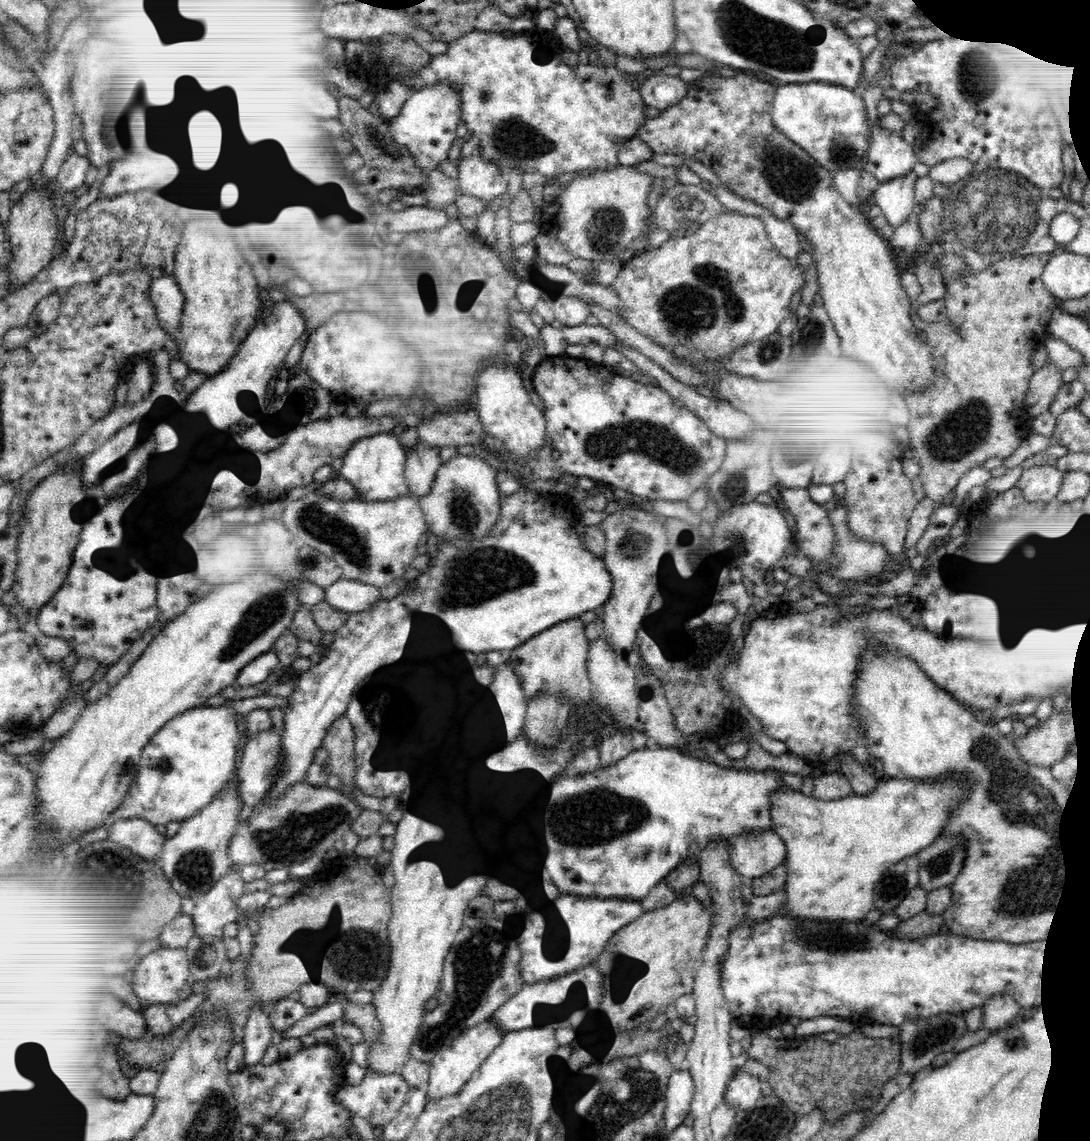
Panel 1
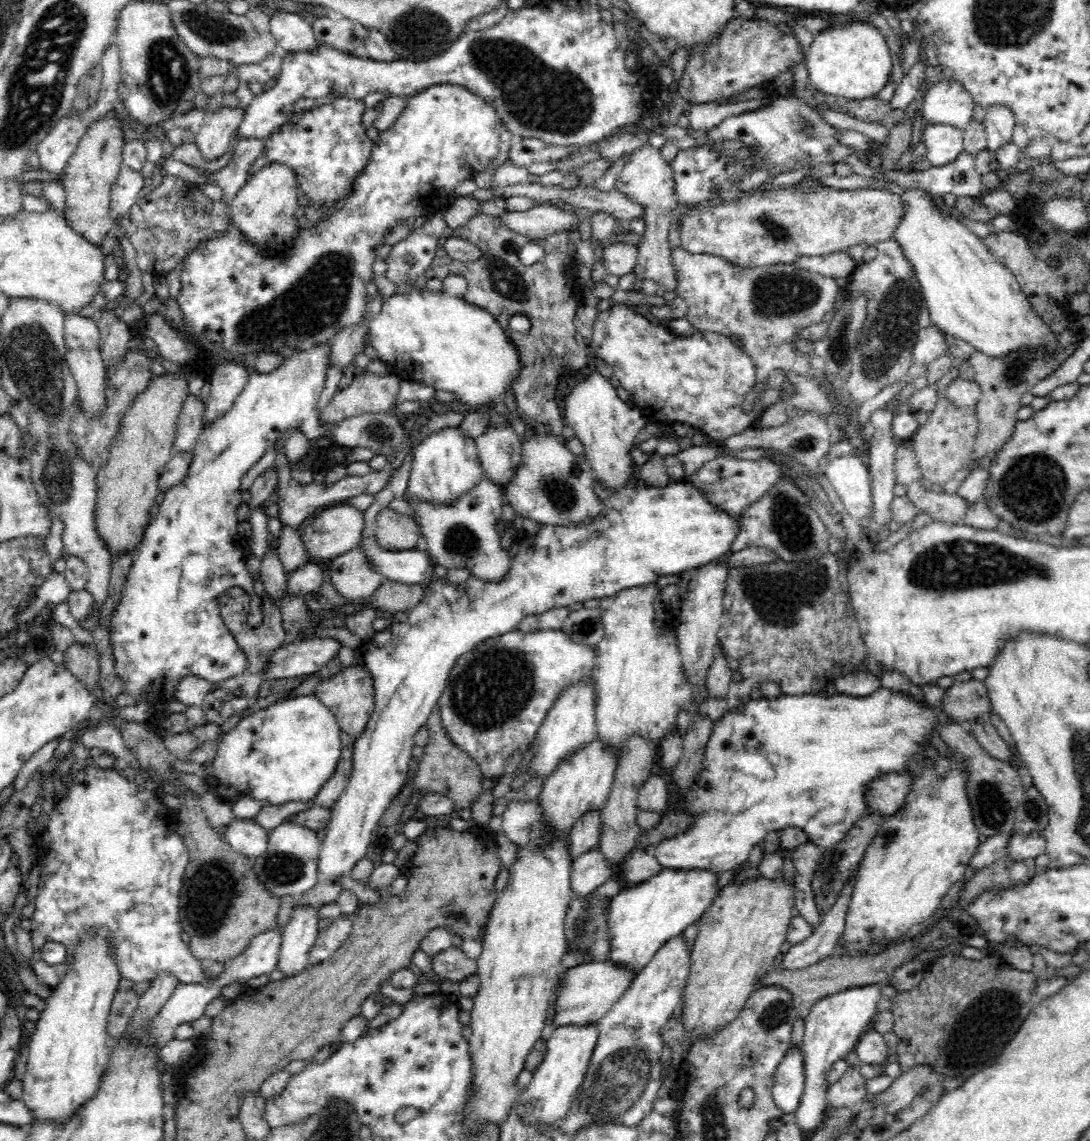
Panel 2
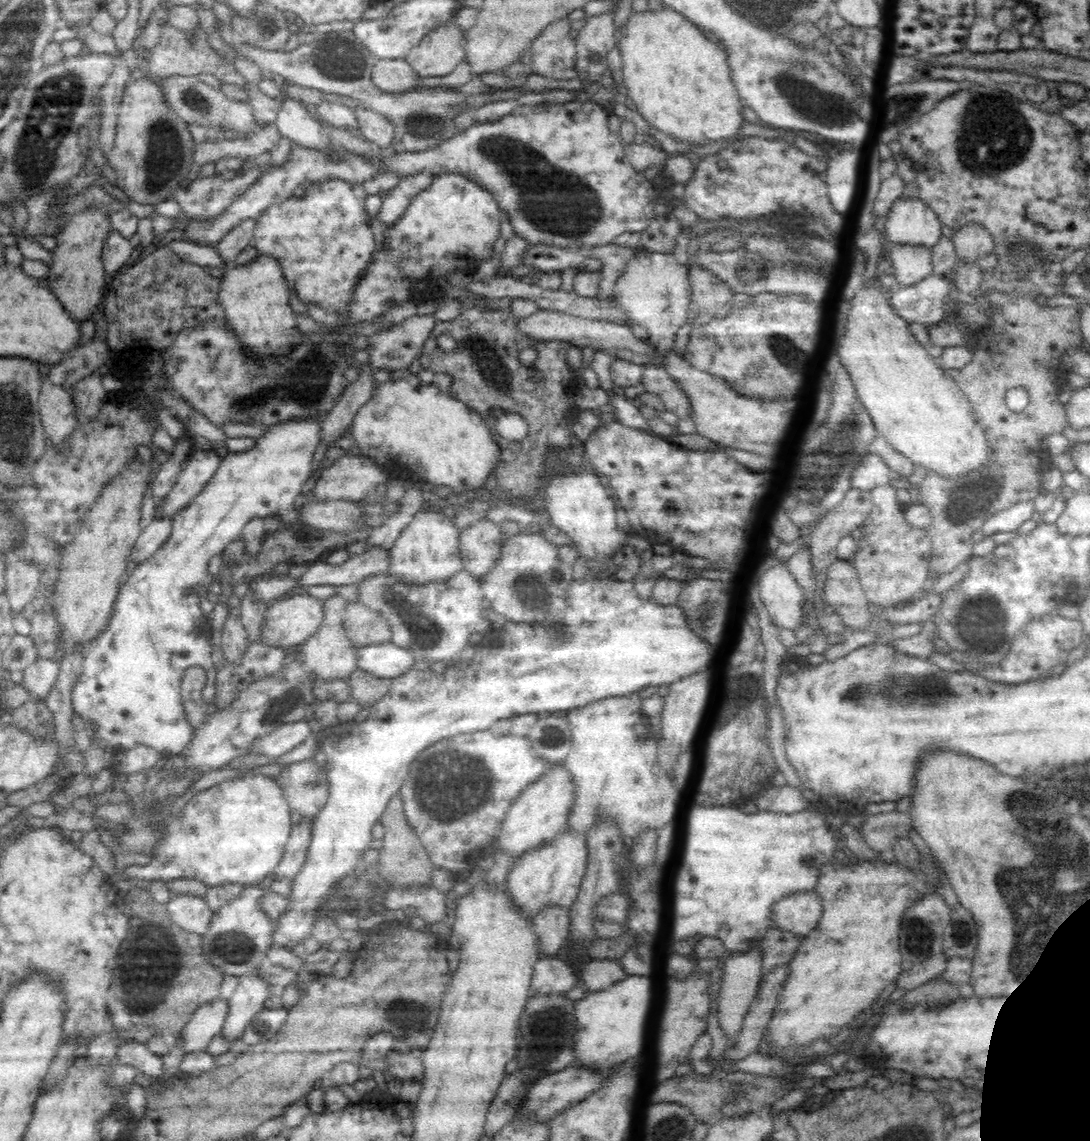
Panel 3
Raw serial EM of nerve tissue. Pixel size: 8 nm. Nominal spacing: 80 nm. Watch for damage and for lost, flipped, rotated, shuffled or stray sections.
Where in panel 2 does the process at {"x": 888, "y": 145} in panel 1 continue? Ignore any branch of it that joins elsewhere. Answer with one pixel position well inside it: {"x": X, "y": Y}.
{"x": 947, "y": 104}

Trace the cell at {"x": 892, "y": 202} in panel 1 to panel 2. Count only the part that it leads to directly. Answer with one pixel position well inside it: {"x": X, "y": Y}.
{"x": 944, "y": 144}

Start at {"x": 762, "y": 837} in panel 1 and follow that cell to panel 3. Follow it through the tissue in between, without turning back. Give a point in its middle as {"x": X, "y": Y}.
{"x": 799, "y": 914}

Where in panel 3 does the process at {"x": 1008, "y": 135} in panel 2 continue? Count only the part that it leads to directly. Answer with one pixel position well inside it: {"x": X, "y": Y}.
{"x": 973, "y": 243}

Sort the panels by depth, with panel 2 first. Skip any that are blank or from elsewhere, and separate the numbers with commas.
2, 3, 1

